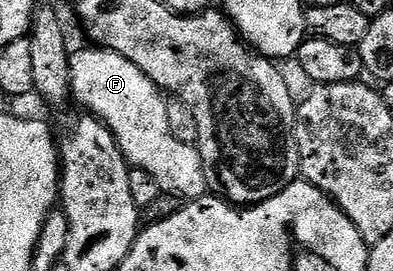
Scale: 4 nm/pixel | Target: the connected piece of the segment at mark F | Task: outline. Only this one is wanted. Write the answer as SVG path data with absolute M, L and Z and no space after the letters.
M88 48L89 50L74 49L69 56L71 68L72 97L77 98L81 106L86 106L92 117L101 119L105 127L112 132L117 141L117 147L125 153L125 160L130 167L137 167L143 172L150 173L158 182L160 189L185 198L181 200L196 200L206 197L205 173L201 171L201 155L190 143L175 140L169 127L169 102L160 86L157 86L131 60L116 54L108 48Z

